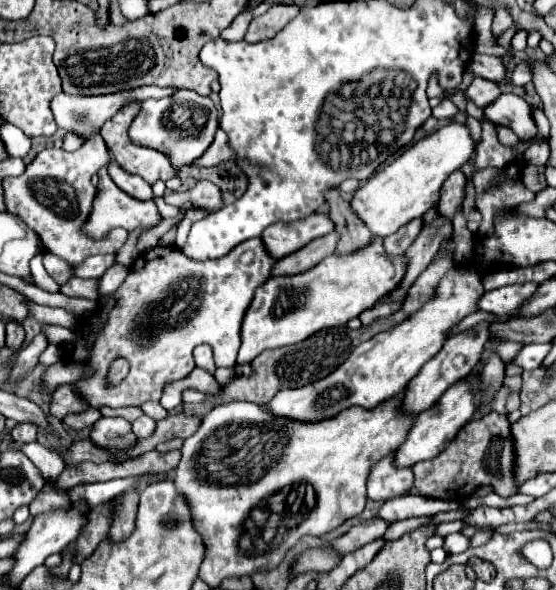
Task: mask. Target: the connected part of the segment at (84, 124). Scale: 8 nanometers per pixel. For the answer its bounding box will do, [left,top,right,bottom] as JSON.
[51,86,173,140]

